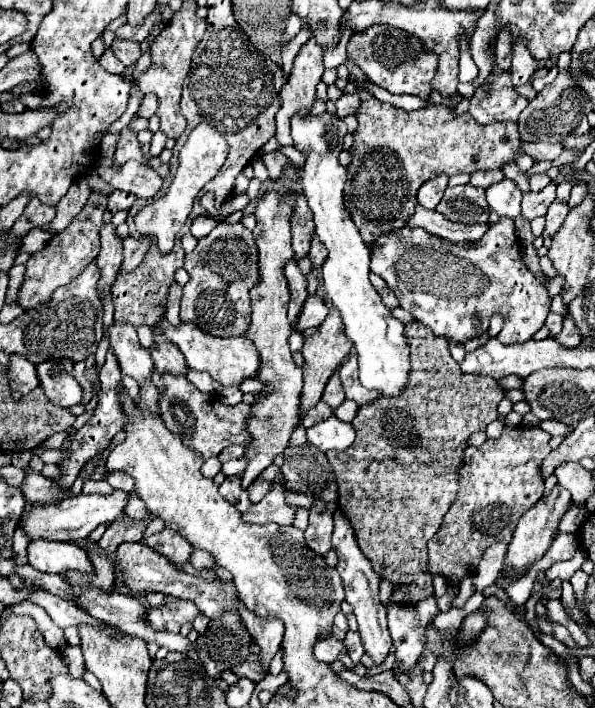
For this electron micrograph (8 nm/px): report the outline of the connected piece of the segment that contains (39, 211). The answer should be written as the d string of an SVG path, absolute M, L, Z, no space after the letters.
M33 197L25 207L25 215L35 227L43 227L55 219L55 205L45 205L37 197Z

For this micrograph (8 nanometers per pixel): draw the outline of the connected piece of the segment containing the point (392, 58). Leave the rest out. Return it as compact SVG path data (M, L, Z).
M373 25L361 33L351 35L347 43L347 57L355 61L367 75L367 79L389 93L395 95L415 95L423 101L429 101L431 81L437 73L437 53L427 51L423 41L413 33L401 31L389 25Z

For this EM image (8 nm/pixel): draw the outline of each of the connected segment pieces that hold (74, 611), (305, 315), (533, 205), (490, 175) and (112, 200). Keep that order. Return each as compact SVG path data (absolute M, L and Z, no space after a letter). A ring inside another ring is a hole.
M31 587L31 593L27 597L31 603L43 607L47 611L47 615L61 627L71 627L77 623L95 623L95 627L99 625L97 619L93 619L91 615L87 615L83 609L77 609L73 603L65 601L63 597L57 597L49 591L45 591L43 587Z
M311 295L303 303L303 309L301 309L301 313L297 317L297 323L293 327L295 327L295 331L305 331L309 327L315 327L317 323L325 321L327 313L329 313L329 309L325 307L323 299L317 297L317 295Z
M551 181L545 189L537 191L537 193L523 193L523 217L527 217L529 221L535 219L535 217L541 217L545 215L547 207L555 201L555 189L557 189L557 183Z
M477 171L477 175L471 175L469 183L475 185L475 187L487 189L487 187L491 187L493 183L497 183L501 179L503 179L503 171Z
M111 193L103 221L105 221L105 223L111 223L111 217L113 217L117 211L121 211L121 209L129 209L135 199L137 199L137 197L129 195L129 193Z

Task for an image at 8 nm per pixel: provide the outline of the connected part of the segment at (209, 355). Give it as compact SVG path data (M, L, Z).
M165 313L161 315L159 323L155 325L173 345L177 345L181 349L181 353L185 355L185 361L191 369L195 371L207 371L215 381L219 381L221 385L239 385L241 379L246 377L255 378L258 366L258 351L251 345L249 339L245 337L215 337L211 333L205 333L203 329L199 329L195 323L185 323L181 321L179 325L171 325L165 317Z

